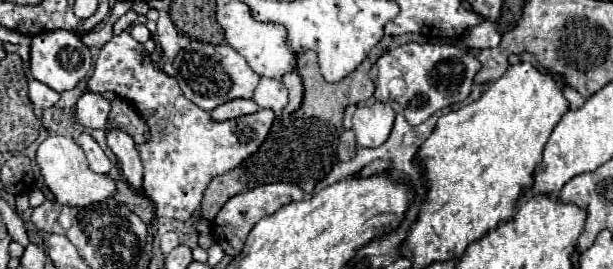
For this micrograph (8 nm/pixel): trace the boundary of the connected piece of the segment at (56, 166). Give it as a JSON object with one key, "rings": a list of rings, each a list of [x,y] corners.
{"rings":[[[54,135],[54,137],[44,139],[36,151],[36,163],[42,171],[44,183],[54,193],[56,201],[62,205],[84,207],[90,203],[104,201],[106,197],[110,197],[116,191],[116,183],[110,175],[98,175],[98,173],[90,171],[82,147],[76,145],[76,141],[72,137]]]}

